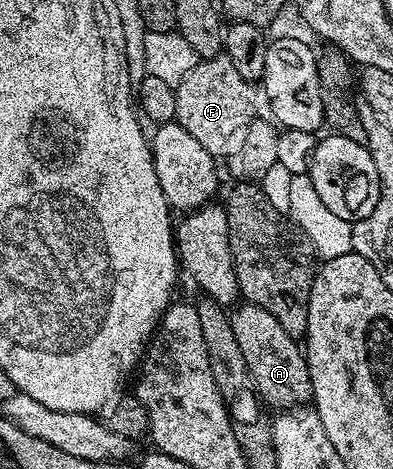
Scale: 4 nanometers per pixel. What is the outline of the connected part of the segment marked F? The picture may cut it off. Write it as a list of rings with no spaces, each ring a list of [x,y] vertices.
[[[225,54],[201,60],[176,88],[174,118],[180,126],[188,129],[188,133],[192,133],[192,137],[196,137],[196,141],[200,141],[200,145],[204,145],[204,149],[208,149],[210,155],[231,155],[236,153],[248,134],[248,125],[256,118],[254,87],[251,80],[236,73],[236,65],[232,65]]]

